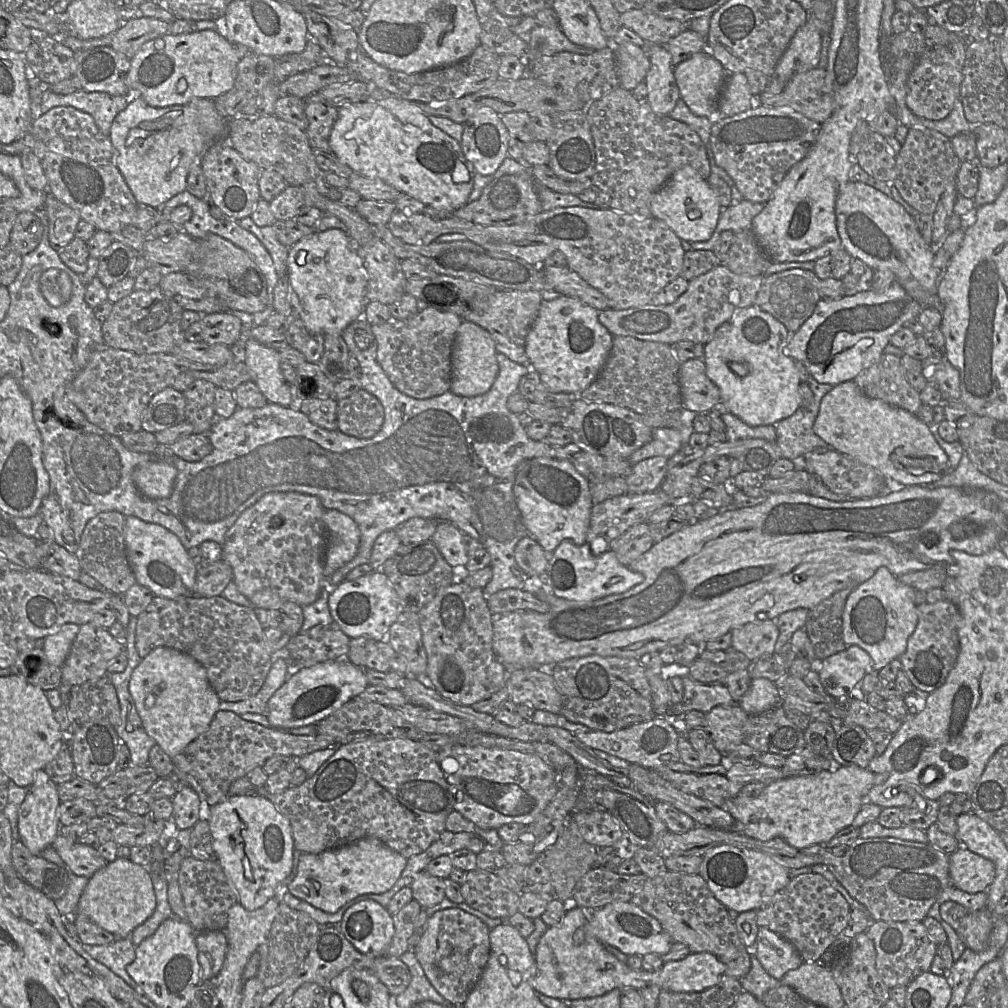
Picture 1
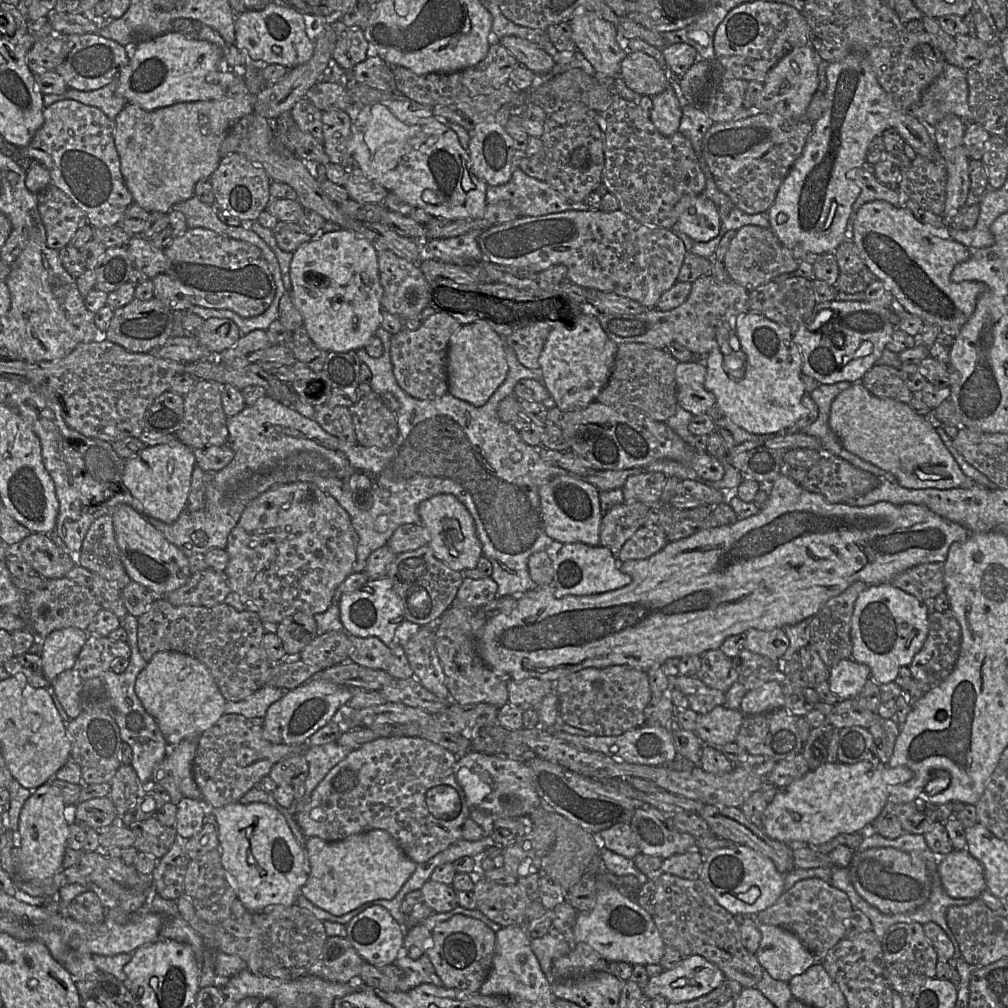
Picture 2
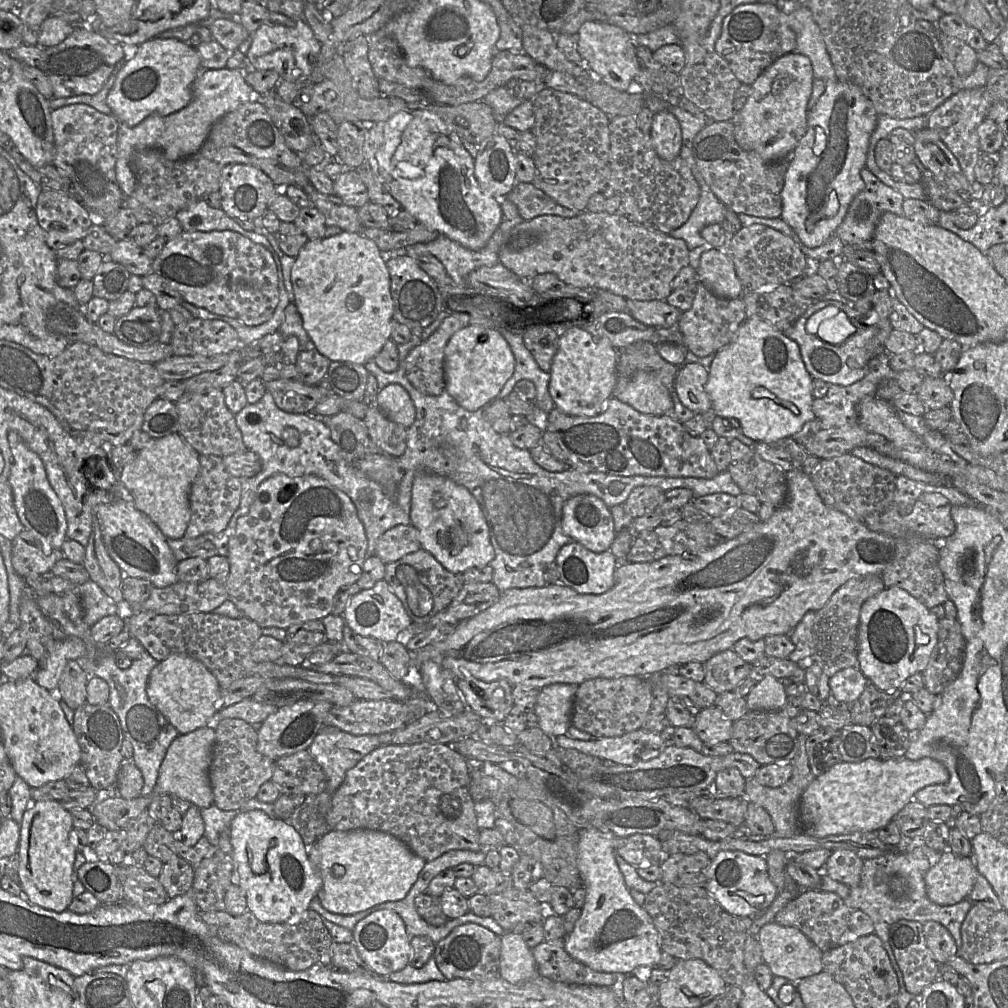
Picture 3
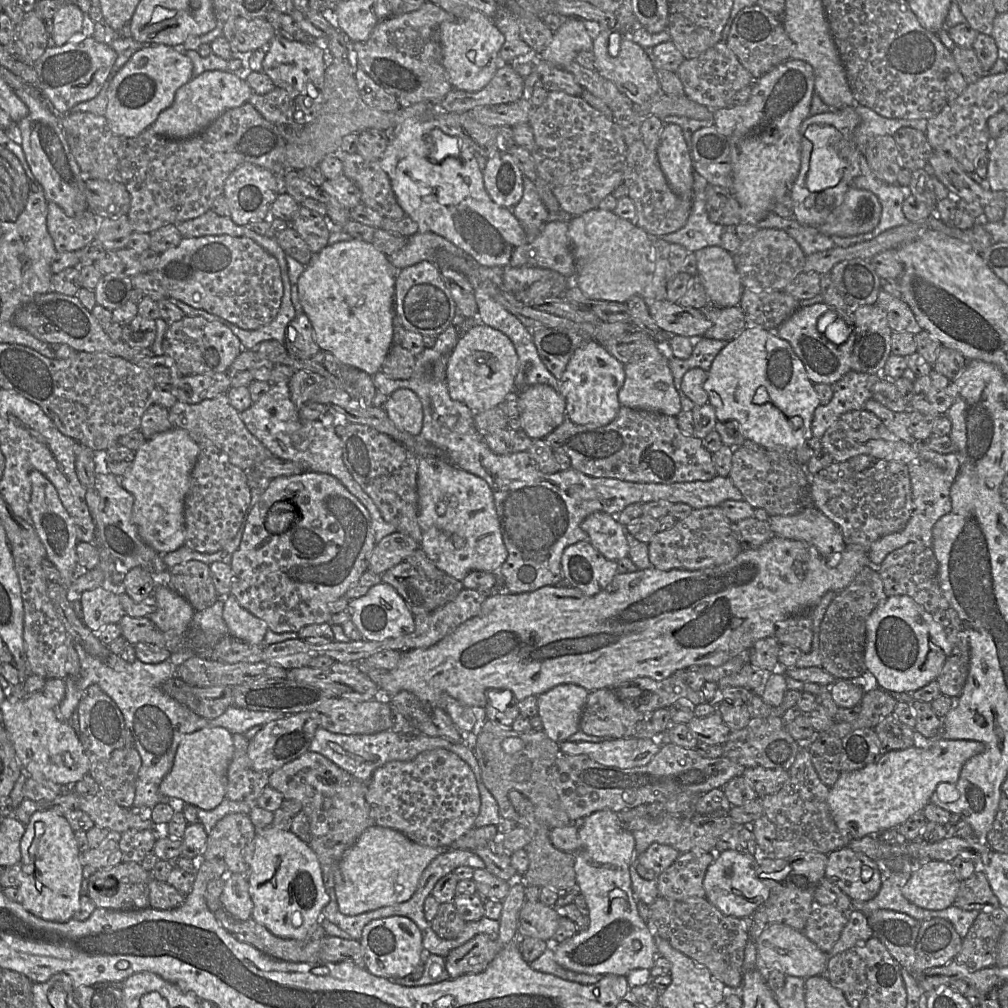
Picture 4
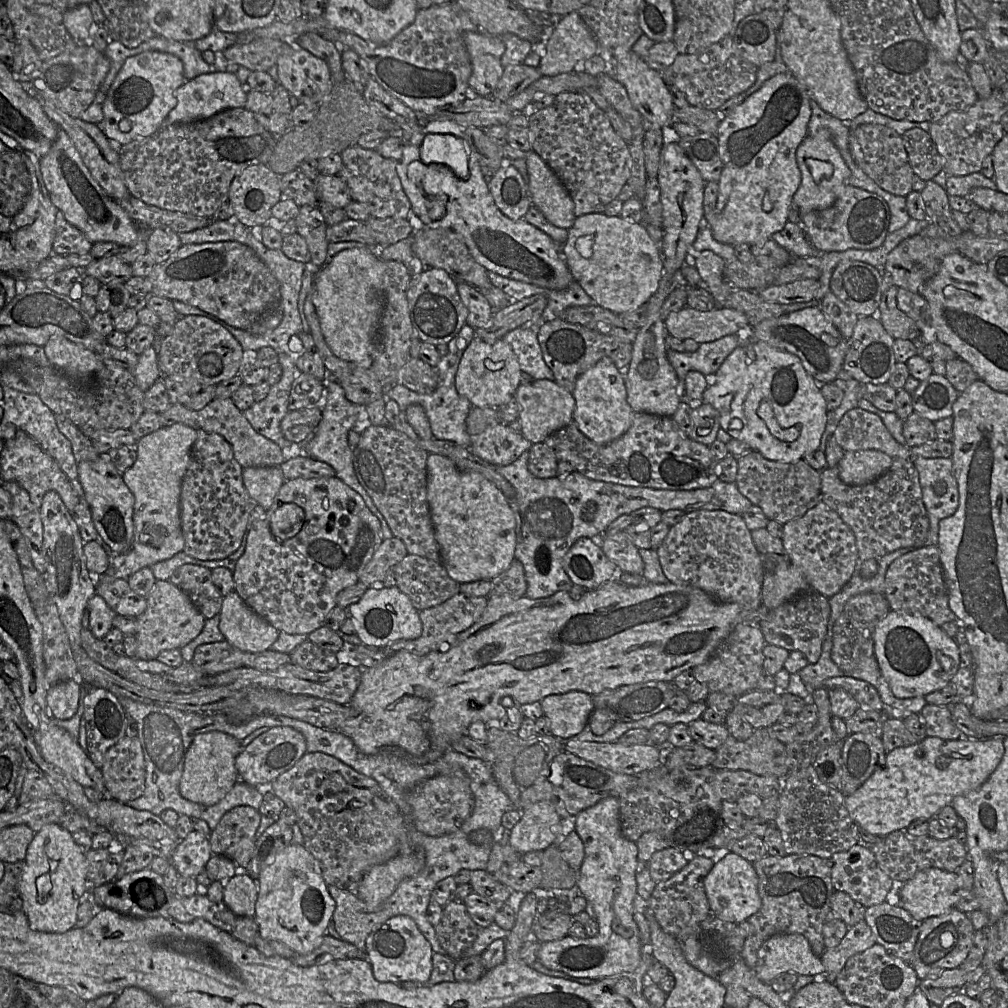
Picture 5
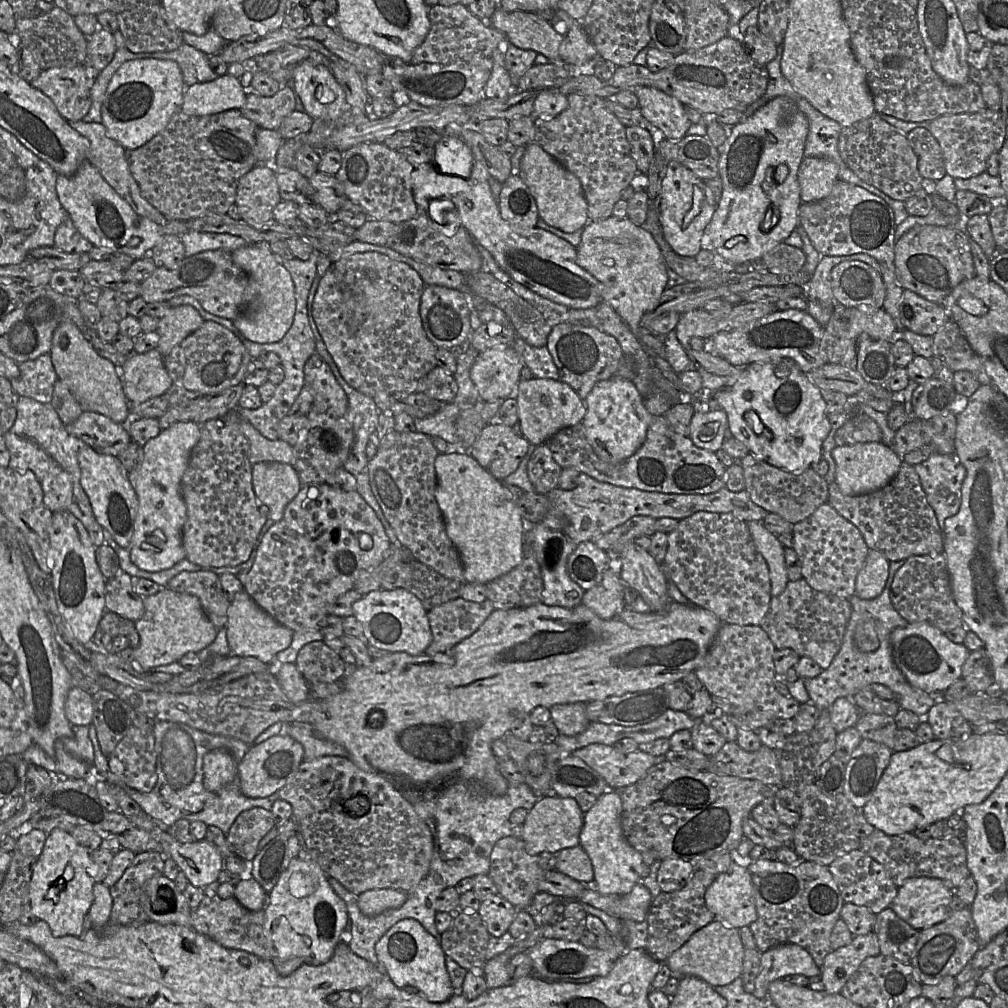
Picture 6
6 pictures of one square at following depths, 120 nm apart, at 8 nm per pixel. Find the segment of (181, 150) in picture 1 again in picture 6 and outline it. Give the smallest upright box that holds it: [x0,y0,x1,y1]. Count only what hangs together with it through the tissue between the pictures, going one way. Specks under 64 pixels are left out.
[180,74,246,116]

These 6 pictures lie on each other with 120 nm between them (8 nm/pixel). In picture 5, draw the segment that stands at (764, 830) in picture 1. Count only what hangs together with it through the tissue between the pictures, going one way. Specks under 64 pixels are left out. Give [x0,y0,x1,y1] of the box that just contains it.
[845,736,1003,837]

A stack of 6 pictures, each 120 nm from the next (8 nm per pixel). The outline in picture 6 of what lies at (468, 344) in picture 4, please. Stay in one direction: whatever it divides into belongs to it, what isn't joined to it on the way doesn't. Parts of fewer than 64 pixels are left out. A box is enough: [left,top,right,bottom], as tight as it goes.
[470,345,525,402]

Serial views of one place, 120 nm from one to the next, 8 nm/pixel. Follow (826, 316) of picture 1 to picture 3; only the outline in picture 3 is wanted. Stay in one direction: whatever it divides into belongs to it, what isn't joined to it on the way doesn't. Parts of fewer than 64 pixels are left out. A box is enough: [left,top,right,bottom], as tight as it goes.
[785,300,878,386]

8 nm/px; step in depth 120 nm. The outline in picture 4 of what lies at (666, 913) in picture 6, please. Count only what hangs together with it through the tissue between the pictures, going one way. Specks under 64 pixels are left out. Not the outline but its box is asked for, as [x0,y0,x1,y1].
[657,850,715,901]

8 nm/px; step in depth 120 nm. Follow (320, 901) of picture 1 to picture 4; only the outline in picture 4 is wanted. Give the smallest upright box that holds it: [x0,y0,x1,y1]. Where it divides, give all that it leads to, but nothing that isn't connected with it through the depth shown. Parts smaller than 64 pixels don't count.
[335,826,448,916]

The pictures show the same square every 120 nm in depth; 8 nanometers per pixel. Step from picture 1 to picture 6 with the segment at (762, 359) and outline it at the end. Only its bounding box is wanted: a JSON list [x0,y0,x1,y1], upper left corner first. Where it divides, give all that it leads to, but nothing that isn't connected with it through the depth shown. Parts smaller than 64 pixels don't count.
[715,358,830,473]

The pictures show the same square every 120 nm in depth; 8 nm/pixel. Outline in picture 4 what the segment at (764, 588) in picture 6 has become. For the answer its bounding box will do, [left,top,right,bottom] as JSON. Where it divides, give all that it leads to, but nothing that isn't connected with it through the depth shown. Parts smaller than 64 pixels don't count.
[648,506,744,571]

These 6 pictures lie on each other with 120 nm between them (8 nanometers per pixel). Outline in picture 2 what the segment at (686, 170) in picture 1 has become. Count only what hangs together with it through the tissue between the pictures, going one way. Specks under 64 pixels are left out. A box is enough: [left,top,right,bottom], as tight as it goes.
[674,194,722,242]

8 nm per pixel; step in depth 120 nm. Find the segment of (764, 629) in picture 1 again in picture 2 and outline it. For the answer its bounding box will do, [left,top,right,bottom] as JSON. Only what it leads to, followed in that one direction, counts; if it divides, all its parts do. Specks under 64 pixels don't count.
[744,628,789,661]

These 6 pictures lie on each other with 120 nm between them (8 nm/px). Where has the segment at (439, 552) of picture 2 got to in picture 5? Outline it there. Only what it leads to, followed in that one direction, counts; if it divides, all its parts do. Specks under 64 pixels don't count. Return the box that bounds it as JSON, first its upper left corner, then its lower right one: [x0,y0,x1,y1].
[427,454,515,584]

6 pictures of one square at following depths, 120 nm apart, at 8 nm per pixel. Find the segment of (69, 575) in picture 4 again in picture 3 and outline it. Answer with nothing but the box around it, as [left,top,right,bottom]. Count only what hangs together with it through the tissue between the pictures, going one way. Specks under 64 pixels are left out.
[8,432,67,550]

